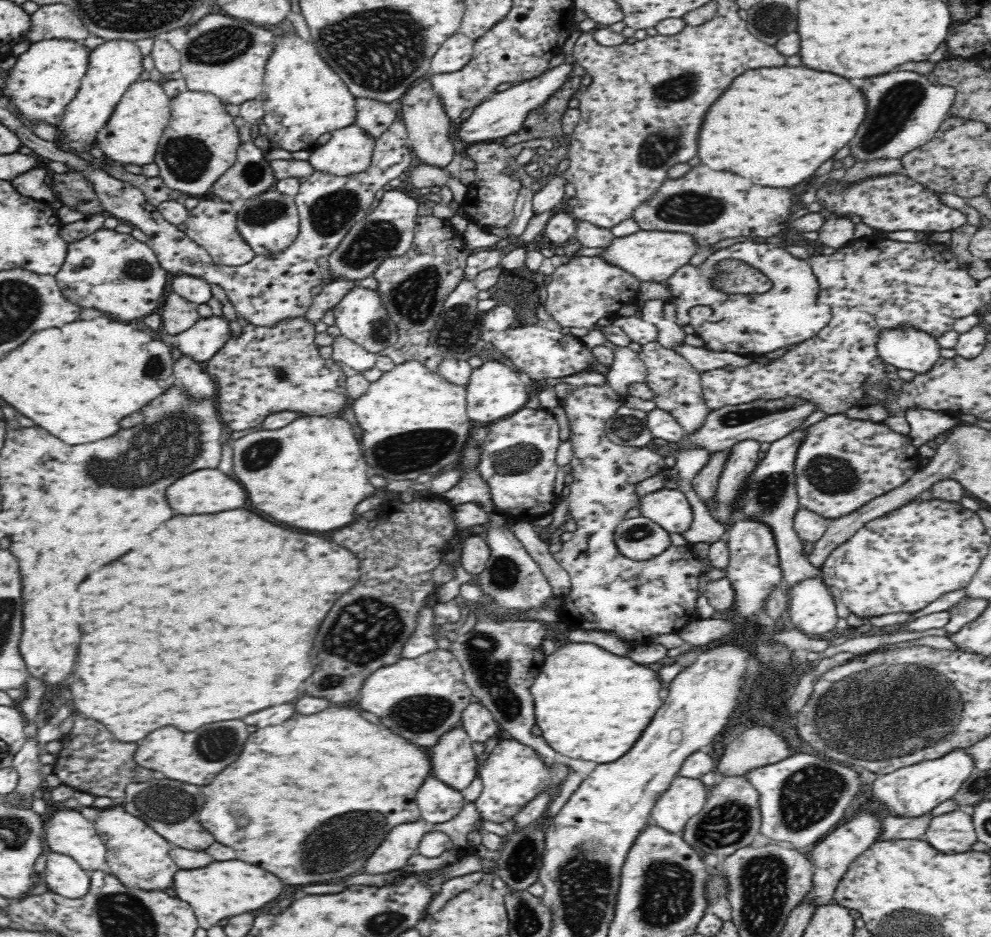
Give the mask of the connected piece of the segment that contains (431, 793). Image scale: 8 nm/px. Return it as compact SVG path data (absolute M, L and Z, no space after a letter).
M430 774L426 782L420 786L416 802L418 802L420 818L429 826L433 826L454 818L467 801L462 792Z

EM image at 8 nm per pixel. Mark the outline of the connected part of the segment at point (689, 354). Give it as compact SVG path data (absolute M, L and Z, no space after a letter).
M680 342L672 350L682 355L692 367L700 373L710 370L722 369L725 366L740 367L754 362L753 356L739 355L733 352L708 351L703 347L694 347Z

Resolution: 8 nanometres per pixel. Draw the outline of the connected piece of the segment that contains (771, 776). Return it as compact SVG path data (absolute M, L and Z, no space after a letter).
M798 752L794 756L790 755L780 762L754 768L743 778L758 791L760 833L774 841L789 842L794 849L810 848L817 845L822 837L834 830L838 820L846 814L846 808L850 806L850 802L854 800L854 796L862 788L860 776L847 765L837 764L834 760L819 754L810 755L802 754L802 752Z

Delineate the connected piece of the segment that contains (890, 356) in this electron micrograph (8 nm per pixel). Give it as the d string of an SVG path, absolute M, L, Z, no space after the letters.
M914 327L884 329L877 347L886 365L912 371L917 376L928 374L936 366L942 349L935 338Z

